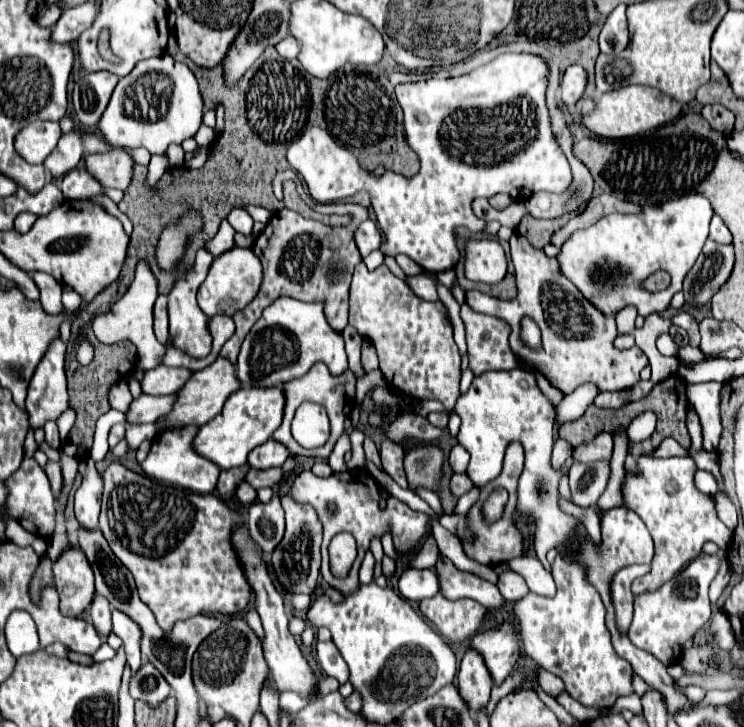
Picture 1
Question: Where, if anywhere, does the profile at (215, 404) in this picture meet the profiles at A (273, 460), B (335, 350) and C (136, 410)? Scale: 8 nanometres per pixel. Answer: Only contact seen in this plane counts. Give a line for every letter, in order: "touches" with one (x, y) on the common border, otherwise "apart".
A: apart
B: touches (237, 376)
C: touches (171, 407)

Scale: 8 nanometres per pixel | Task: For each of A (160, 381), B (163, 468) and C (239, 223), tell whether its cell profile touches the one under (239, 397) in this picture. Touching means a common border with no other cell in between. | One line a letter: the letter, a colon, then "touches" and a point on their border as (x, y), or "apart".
A: apart
B: touches (200, 454)
C: apart

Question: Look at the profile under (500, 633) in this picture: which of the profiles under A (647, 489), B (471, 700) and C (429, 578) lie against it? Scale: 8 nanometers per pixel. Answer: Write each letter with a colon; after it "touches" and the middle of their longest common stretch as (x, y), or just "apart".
A: apart
B: touches (483, 664)
C: apart

